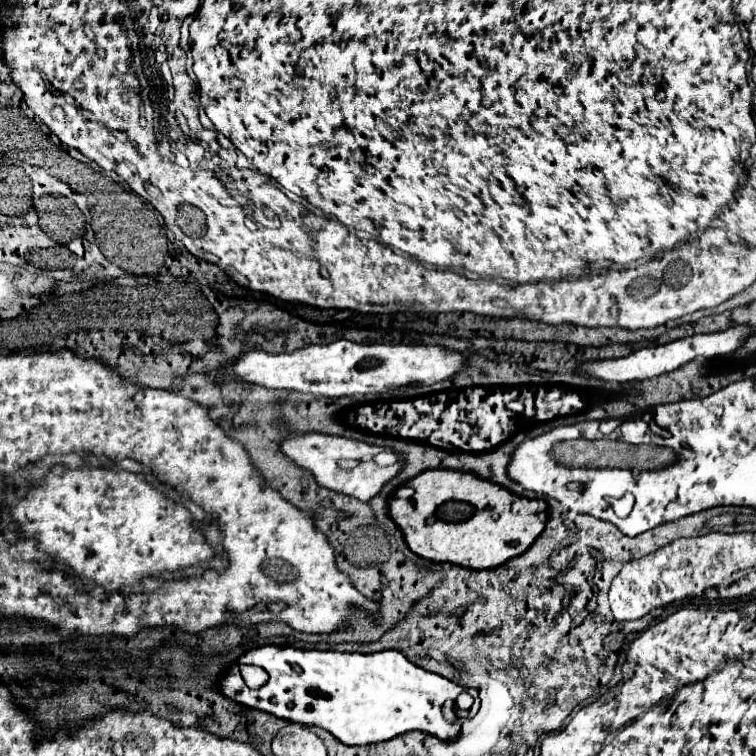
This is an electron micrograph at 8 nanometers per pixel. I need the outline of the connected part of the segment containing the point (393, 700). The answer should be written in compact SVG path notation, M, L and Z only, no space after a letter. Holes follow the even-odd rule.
M260 646L248 650L244 656L238 658L236 664L232 664L216 682L216 688L222 696L226 696L232 702L244 704L248 708L256 708L262 712L268 712L280 720L288 720L302 726L320 726L328 730L332 736L336 736L346 746L366 746L374 742L390 740L398 734L410 732L410 730L422 730L438 736L440 740L450 740L458 734L458 724L448 724L442 716L442 706L446 700L456 700L462 692L470 692L474 698L474 704L468 710L456 710L460 718L470 718L478 712L480 698L478 690L474 688L462 688L438 674L426 672L420 666L408 662L402 652L398 650L384 650L384 652L372 652L372 654L358 654L358 652L334 652L334 650L300 650L292 646ZM238 664L256 664L268 672L266 686L258 690L250 690L240 672Z

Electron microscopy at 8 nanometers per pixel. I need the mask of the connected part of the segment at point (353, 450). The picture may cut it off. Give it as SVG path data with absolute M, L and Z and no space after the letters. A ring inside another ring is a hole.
M292 434L286 440L282 440L280 444L282 452L286 452L286 456L290 456L290 460L294 460L294 464L298 464L298 468L306 468L308 472L312 472L314 480L318 486L322 488L330 488L334 492L342 492L346 496L354 496L362 502L368 502L370 498L374 498L380 488L392 480L398 470L402 468L402 462L390 464L390 466L376 466L372 462L372 456L386 450L386 448L378 448L378 446L370 446L366 442L360 440L350 440L350 438L340 438L340 436L326 436L326 434ZM338 458L356 458L360 460L360 466L356 470L338 470L336 462Z

